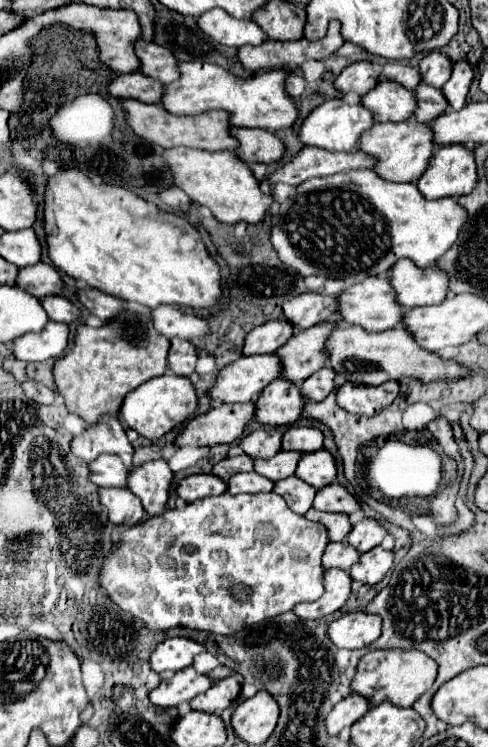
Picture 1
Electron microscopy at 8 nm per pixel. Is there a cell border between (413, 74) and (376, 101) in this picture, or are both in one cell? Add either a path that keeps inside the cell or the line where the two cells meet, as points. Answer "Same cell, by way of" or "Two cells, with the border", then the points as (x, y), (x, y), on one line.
Two cells, with the border (379, 81), (393, 80), (394, 82), (402, 84), (402, 86), (405, 86), (406, 88), (415, 90)

